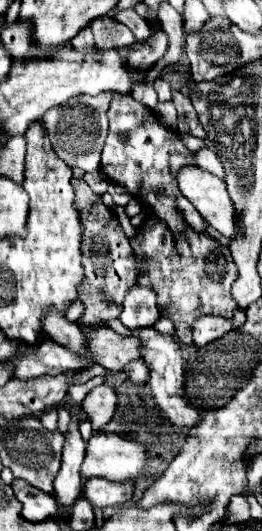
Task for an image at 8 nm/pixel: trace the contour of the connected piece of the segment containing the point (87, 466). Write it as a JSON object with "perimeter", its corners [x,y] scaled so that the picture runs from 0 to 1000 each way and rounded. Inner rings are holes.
{"perimeter":[[[359,814],[336,829],[305,896],[321,908],[344,900],[405,900],[427,908],[519,904],[550,885],[557,866],[557,840],[481,829],[435,814]]]}

